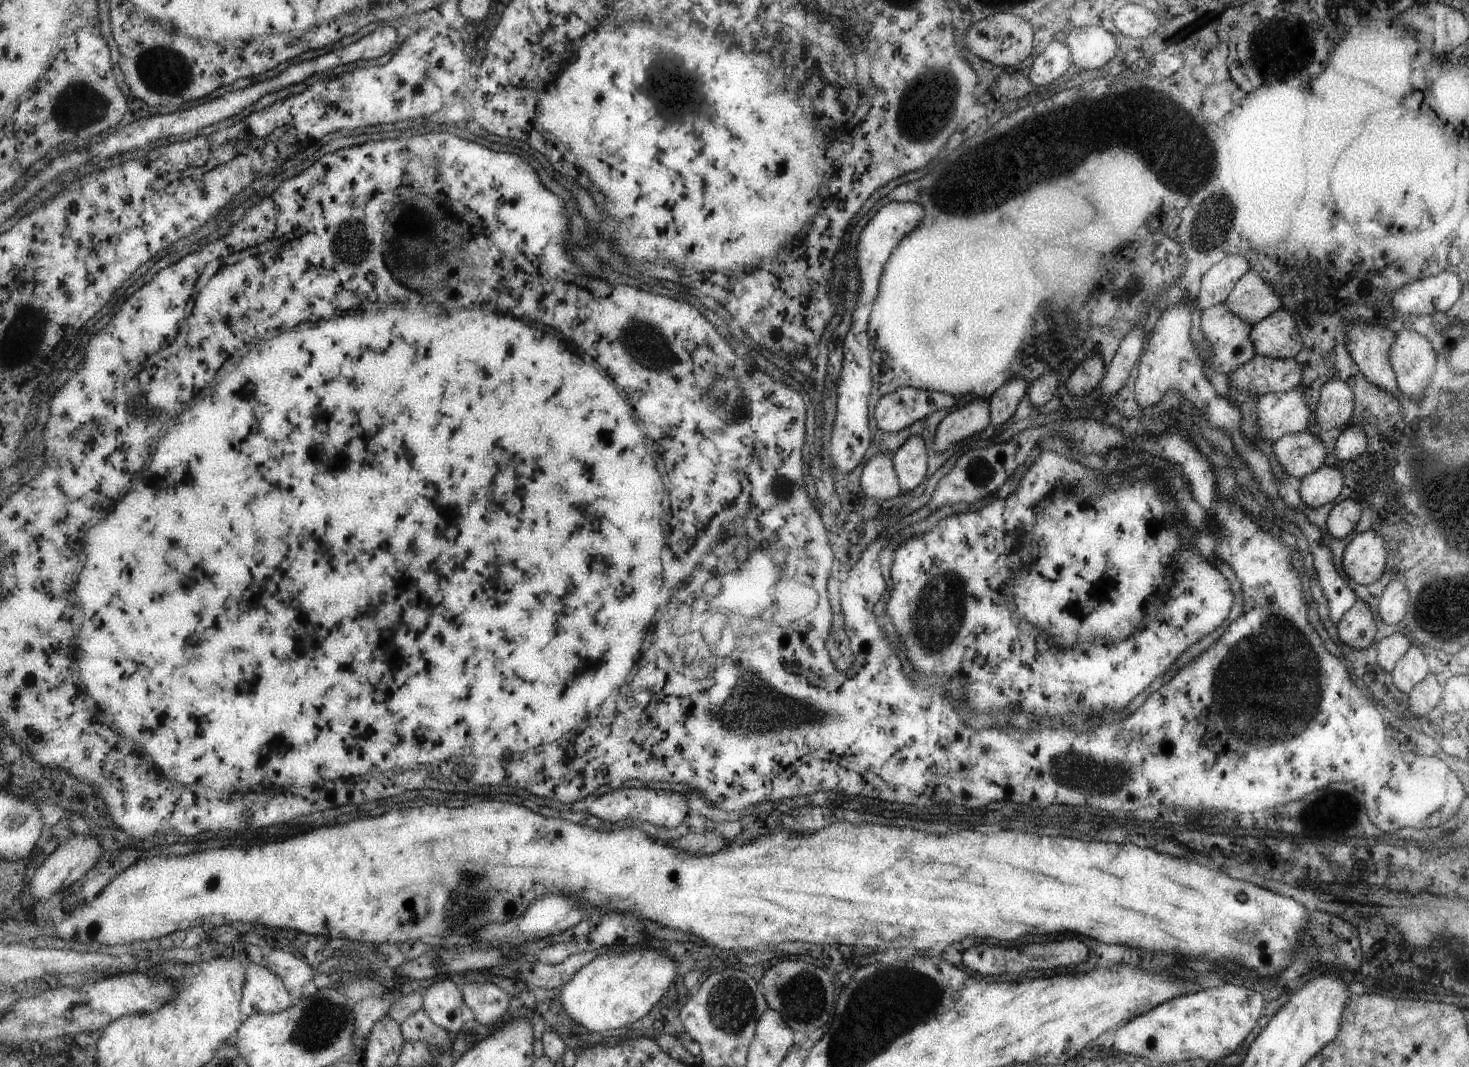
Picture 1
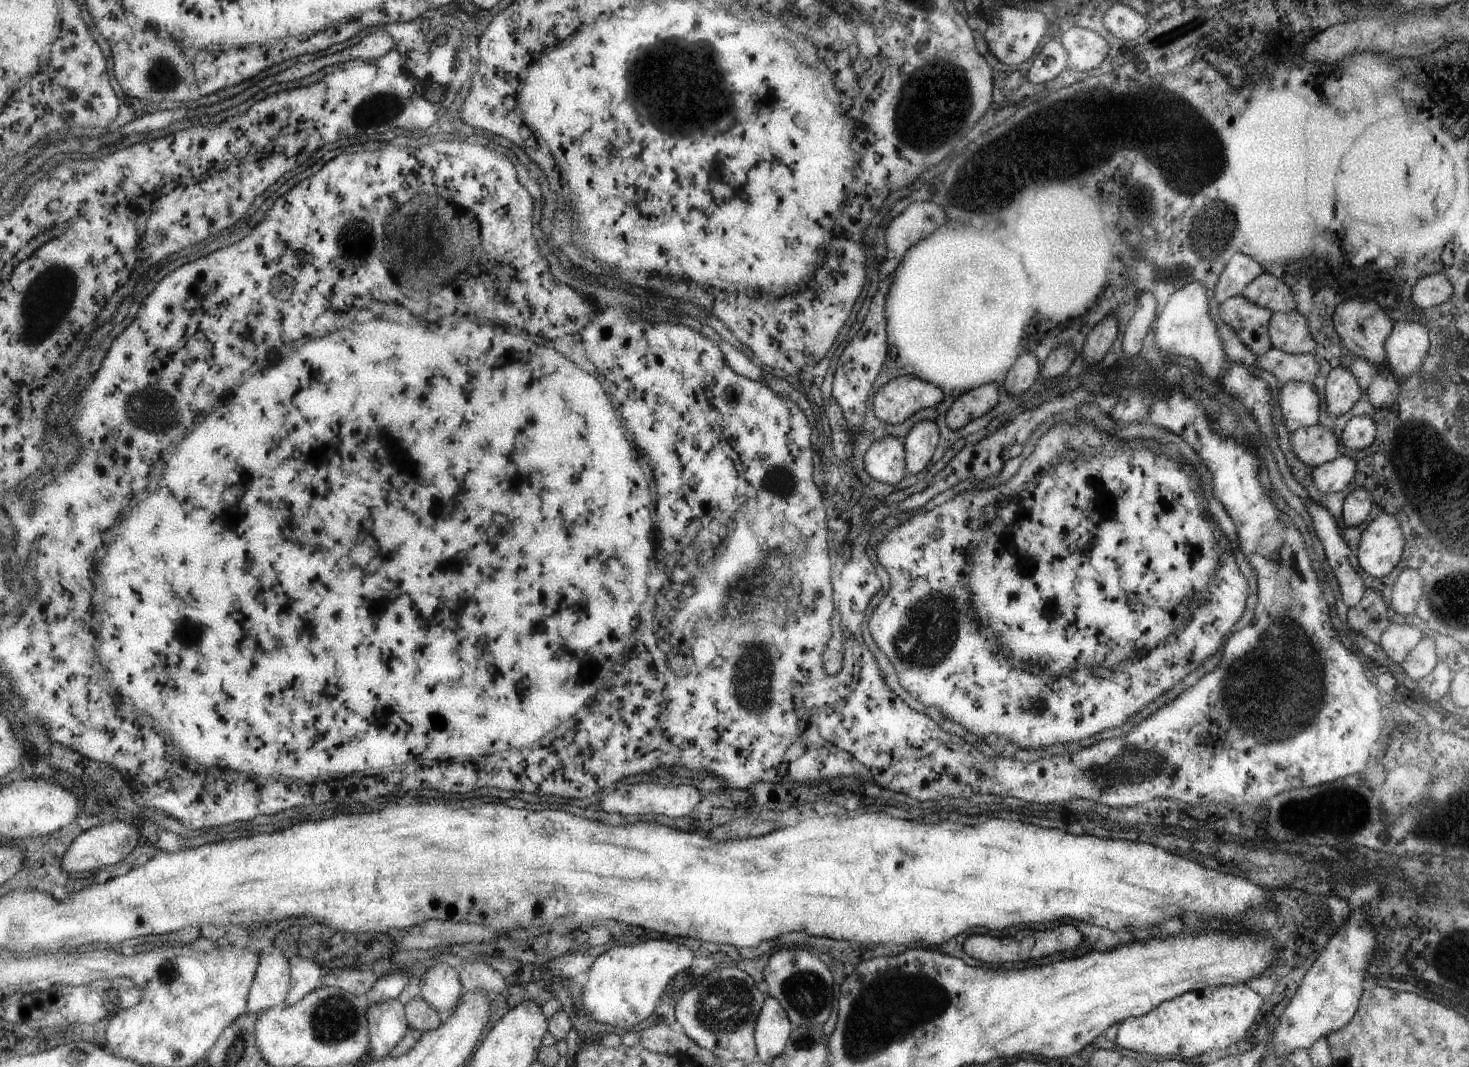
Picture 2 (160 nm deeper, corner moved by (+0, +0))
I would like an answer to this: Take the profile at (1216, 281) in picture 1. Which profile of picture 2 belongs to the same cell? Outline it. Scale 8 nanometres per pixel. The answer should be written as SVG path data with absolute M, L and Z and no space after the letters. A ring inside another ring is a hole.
M1244 253L1234 255L1226 264L1218 283L1215 284L1215 300L1222 303L1229 297L1239 295L1243 288L1261 273L1263 268L1249 255Z

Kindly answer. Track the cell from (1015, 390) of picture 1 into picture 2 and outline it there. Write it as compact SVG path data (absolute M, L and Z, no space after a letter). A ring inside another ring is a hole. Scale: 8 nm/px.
M1021 352L1019 360L1011 364L1011 372L1007 372L1007 380L1003 382L1003 386L1009 394L1019 397L1035 382L1039 367L1036 356L1033 356L1031 352Z

